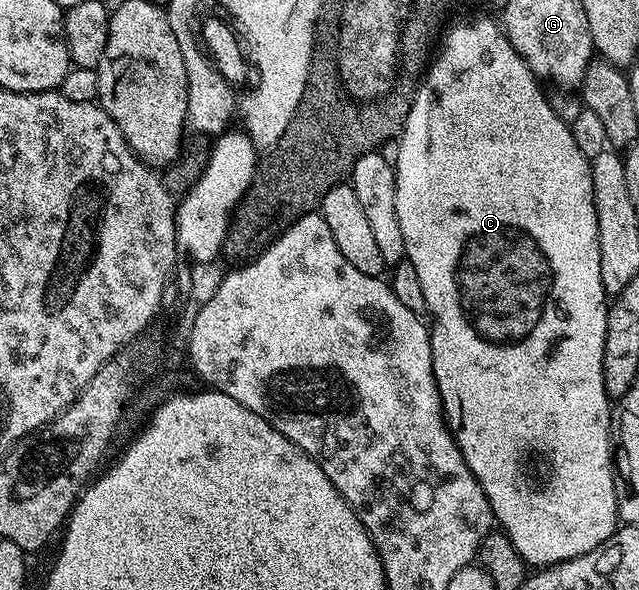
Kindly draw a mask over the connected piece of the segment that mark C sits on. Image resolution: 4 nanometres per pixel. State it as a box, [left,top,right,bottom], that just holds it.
[394,21,620,568]

